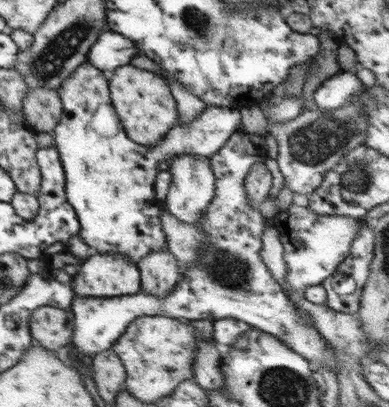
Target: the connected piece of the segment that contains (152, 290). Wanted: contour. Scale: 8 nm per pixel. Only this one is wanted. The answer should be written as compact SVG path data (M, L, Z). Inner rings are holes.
M169 250L149 252L143 256L137 266L140 272L141 290L145 294L163 298L169 296L175 284L181 280L179 262Z

